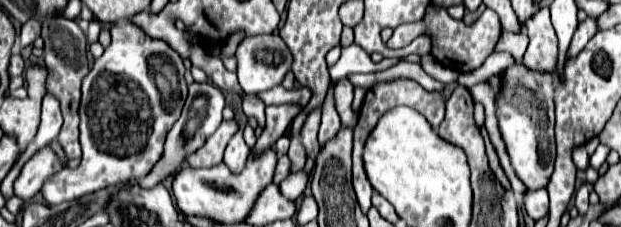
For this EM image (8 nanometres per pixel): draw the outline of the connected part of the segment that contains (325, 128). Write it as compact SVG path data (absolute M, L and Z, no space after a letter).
M330 87L326 99L324 99L324 105L322 105L322 125L320 125L320 133L318 133L318 141L320 145L324 147L330 139L336 137L336 133L340 131L340 117L334 109L334 103L332 103L332 95L334 95L334 87Z

